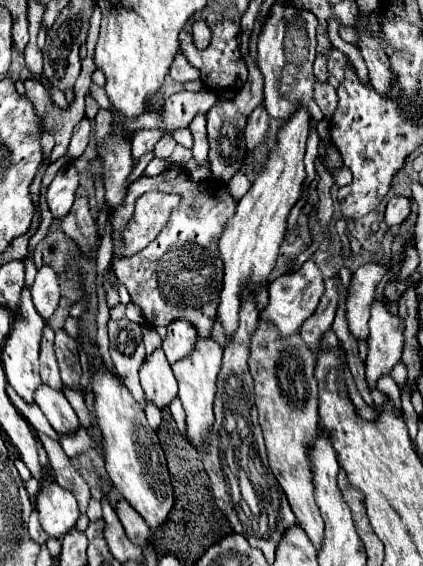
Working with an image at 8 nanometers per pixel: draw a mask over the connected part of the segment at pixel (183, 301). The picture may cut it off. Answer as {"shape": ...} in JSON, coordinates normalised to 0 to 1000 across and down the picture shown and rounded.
{"shape":[[[400,293],[376,311],[333,311],[300,332],[291,360],[267,378],[267,424],[281,424],[281,413],[300,389],[314,382],[319,353],[352,339],[376,336],[395,343],[421,343],[428,359],[402,378],[395,399],[381,406],[348,438],[310,456],[277,456],[267,463],[272,488],[291,502],[310,530],[338,548],[343,569],[357,576],[400,576],[418,562],[447,565],[470,594],[499,594],[508,572],[513,541],[518,541],[518,509],[527,509],[527,466],[518,466],[518,417],[532,392],[556,375],[556,350],[532,332],[532,343],[475,343],[470,325],[447,314],[428,293]]]}

